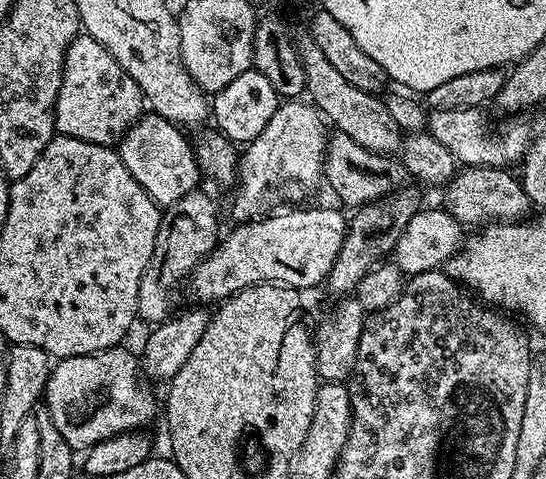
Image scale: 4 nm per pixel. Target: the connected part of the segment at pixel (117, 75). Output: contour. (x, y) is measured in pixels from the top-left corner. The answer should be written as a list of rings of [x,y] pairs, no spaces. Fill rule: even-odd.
[[[79,33],[64,53],[62,84],[58,88],[56,101],[56,134],[65,134],[90,144],[115,147],[124,133],[145,113],[146,99],[136,81],[128,75],[94,40],[86,33]]]

